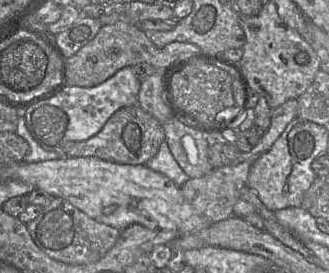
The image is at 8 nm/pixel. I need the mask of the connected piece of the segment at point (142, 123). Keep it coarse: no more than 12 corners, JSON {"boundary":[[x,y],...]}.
{"boundary":[[136,104],[96,135],[67,142],[68,157],[146,165],[163,125]]}

